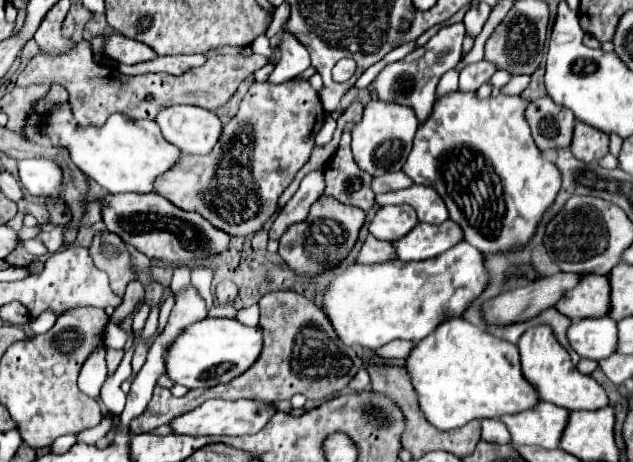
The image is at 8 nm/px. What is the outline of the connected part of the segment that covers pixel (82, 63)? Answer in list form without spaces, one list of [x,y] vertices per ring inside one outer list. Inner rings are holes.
[[[78,42],[72,50],[50,56],[39,52],[30,60],[30,64],[22,70],[22,74],[16,80],[16,86],[28,86],[28,84],[62,84],[72,102],[74,118],[80,126],[102,126],[106,118],[114,112],[132,116],[132,118],[148,118],[152,120],[162,108],[174,106],[174,104],[194,104],[200,108],[216,110],[224,106],[240,82],[254,74],[258,68],[262,68],[268,60],[264,56],[222,56],[214,54],[210,56],[202,66],[188,70],[182,76],[170,76],[170,74],[142,74],[142,76],[126,76],[120,74],[112,66],[102,66],[94,62],[92,50],[88,42]]]

